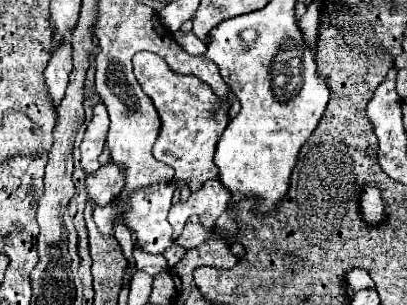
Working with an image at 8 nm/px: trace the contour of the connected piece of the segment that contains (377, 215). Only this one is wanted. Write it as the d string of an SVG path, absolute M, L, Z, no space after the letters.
M374 185L364 187L362 197L360 197L360 209L362 209L364 219L370 225L378 225L378 221L384 221L386 213L384 213L384 203L382 203L378 187L374 187Z

